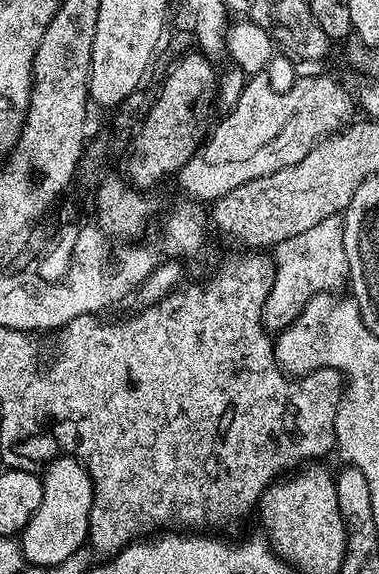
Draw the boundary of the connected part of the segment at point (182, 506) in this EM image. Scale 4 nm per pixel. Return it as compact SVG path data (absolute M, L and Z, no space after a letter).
M242 253L242 256L240 256L240 257L239 257L239 259L238 259L238 260L236 260L236 261L235 261L235 263L226 263L226 264L224 264L224 265L223 265L223 267L222 267L222 268L220 268L220 269L219 269L219 271L218 271L218 272L216 272L216 273L215 273L215 275L214 275L214 276L212 276L212 277L211 277L211 279L210 279L210 284L208 284L208 285L207 285L207 287L206 287L206 291L193 291L193 289L192 289L192 288L190 288L190 287L186 287L186 286L183 286L183 287L182 287L182 288L181 288L181 289L175 289L175 290L173 290L173 291L171 291L171 292L170 292L170 294L168 294L168 295L166 295L166 296L165 296L165 297L163 297L163 299L161 299L161 300L160 300L160 302L159 302L159 303L153 303L153 305L152 305L152 306L150 306L150 307L143 307L143 308L141 308L141 310L139 310L139 311L138 311L138 312L137 312L137 313L138 313L138 314L139 314L139 315L134 315L134 316L132 316L132 317L131 317L131 319L130 319L130 320L128 320L128 321L127 321L127 323L106 323L106 324L102 324L102 323L98 323L98 319L99 319L99 316L98 316L98 315L97 315L97 314L89 314L89 315L80 315L80 316L78 316L78 317L76 317L76 319L75 319L75 320L72 320L72 321L68 321L68 323L67 323L67 324L66 324L66 325L65 325L65 327L63 327L63 328L62 328L62 329L61 329L61 331L60 331L60 334L59 334L59 335L58 335L58 336L60 336L60 337L59 337L59 339L58 339L58 347L59 347L59 351L58 351L58 356L56 356L56 357L55 357L55 359L54 359L54 364L52 364L52 365L51 365L51 367L50 367L50 364L49 364L49 366L47 366L47 367L46 367L46 368L45 368L45 370L43 370L43 372L42 372L42 383L38 383L38 387L42 387L42 391L46 391L46 399L50 399L50 411L70 411L70 419L74 419L74 423L78 423L78 435L82 435L82 464L84 464L84 465L85 465L85 467L86 467L86 472L87 472L87 473L88 473L88 474L89 474L89 475L90 475L90 480L91 480L91 481L92 481L92 482L93 482L93 483L94 483L94 500L93 500L93 501L92 501L92 513L91 513L91 514L90 514L90 533L89 533L89 536L88 536L88 543L89 543L89 546L90 546L90 547L91 547L91 548L93 548L93 550L94 550L94 551L95 551L95 552L98 552L98 553L99 553L99 551L103 551L103 553L104 553L104 554L106 554L106 557L113 557L113 556L115 556L115 555L117 555L117 554L118 554L118 552L119 552L119 551L121 551L121 550L122 550L122 548L123 548L123 547L125 547L125 546L126 546L126 544L128 544L128 543L133 543L133 542L135 542L135 541L137 541L137 540L139 540L139 539L141 539L141 538L143 538L143 537L149 537L149 536L151 536L151 535L153 535L153 534L155 534L155 532L157 532L157 531L158 531L158 530L159 530L159 529L189 529L189 530L190 530L190 531L191 531L191 532L194 532L194 533L202 533L202 532L205 532L205 531L206 531L206 530L207 530L207 529L214 529L214 528L210 528L210 527L230 527L230 526L232 526L232 525L233 525L233 523L238 523L238 522L240 522L240 521L241 521L241 519L242 519L242 518L244 518L244 517L245 517L245 515L246 515L246 514L248 514L248 513L249 513L249 511L250 511L250 507L252 507L252 509L254 509L254 508L257 508L257 507L258 507L258 506L259 506L259 499L260 499L260 497L261 497L261 495L262 495L262 494L263 494L263 493L264 493L264 491L265 491L265 489L266 489L266 487L267 487L267 486L269 486L269 485L270 485L270 484L271 484L271 483L273 483L273 482L274 482L274 481L275 481L275 480L274 480L274 463L270 463L270 459L266 459L266 443L270 443L270 439L266 439L266 435L270 435L270 431L266 431L266 399L282 399L282 395L286 395L286 387L282 387L282 375L283 375L283 373L284 373L284 372L283 372L283 370L282 370L282 368L281 368L281 367L279 367L279 366L278 366L278 361L277 361L277 359L275 359L275 357L274 357L274 339L273 339L273 338L272 338L272 335L271 335L271 332L270 332L270 331L269 331L269 330L268 330L268 328L267 328L267 326L266 326L266 324L265 324L265 323L264 323L264 322L263 322L263 320L262 320L262 310L263 310L263 309L264 309L264 305L265 305L265 304L266 304L266 298L267 298L267 297L268 297L268 293L269 293L269 292L270 292L270 290L271 290L271 289L272 289L272 281L273 281L273 280L274 280L274 260L273 260L273 258L271 258L271 256L270 256L270 255L269 255L269 254L266 254L266 253Z

